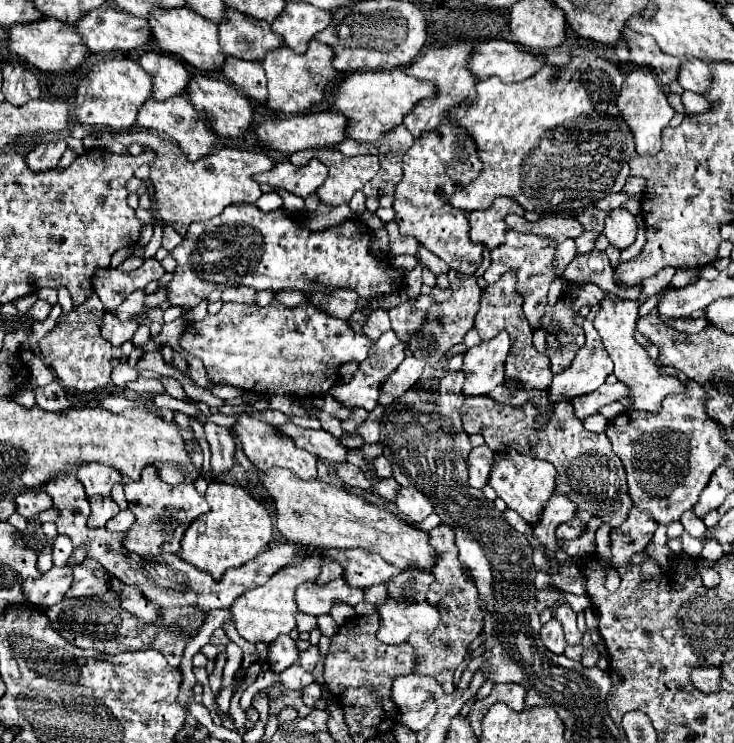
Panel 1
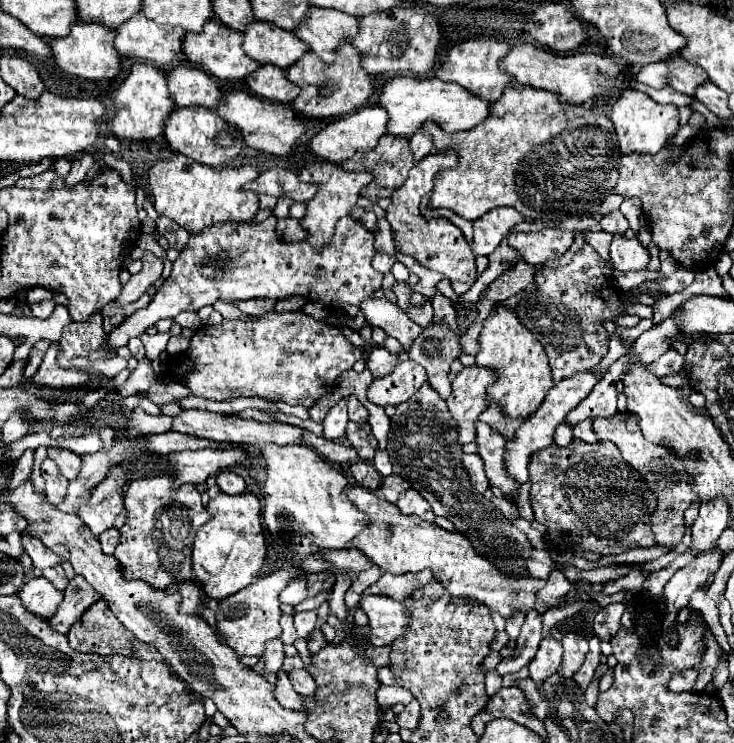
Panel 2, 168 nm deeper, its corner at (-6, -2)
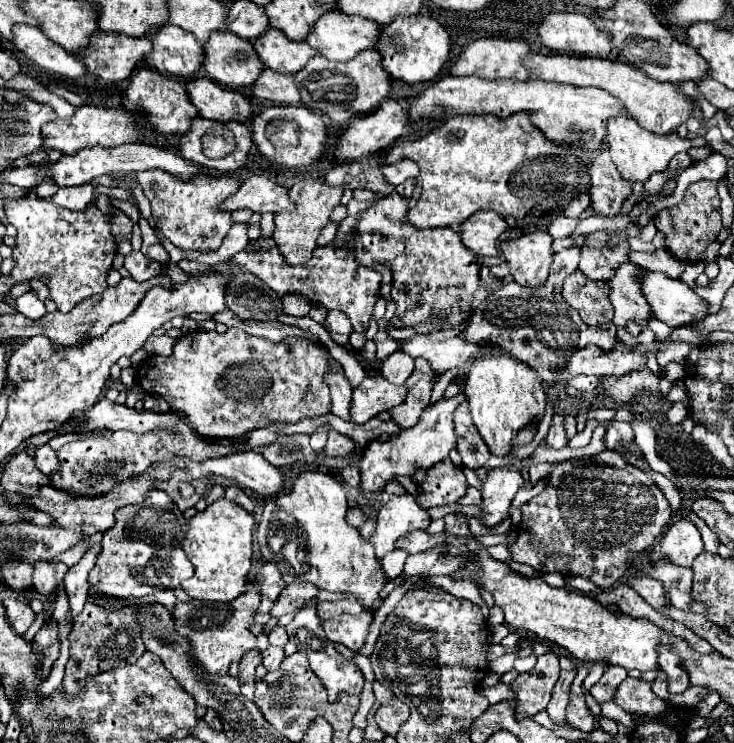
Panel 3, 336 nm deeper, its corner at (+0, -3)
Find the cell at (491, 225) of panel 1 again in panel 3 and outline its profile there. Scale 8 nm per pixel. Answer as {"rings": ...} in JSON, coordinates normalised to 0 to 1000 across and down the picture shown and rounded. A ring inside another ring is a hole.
{"rings":[[[655,283],[655,285],[644,288],[644,291],[639,291],[628,301],[628,323],[647,342],[677,345],[674,323],[691,307],[693,304],[688,301],[688,296],[680,288]]]}

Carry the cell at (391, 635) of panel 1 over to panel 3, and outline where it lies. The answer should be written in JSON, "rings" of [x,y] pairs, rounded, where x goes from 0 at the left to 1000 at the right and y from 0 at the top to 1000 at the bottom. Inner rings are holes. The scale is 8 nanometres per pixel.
{"rings":[[[486,808],[432,810],[432,829],[440,832],[446,859],[478,875],[495,869],[508,837],[508,824],[497,821]]]}

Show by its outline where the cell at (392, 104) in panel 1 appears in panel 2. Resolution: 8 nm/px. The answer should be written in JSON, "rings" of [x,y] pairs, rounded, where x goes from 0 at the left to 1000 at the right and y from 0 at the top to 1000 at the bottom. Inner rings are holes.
{"rings":[[[538,104],[525,112],[516,144],[530,152],[530,171],[527,176],[541,184],[560,184],[571,179],[574,168],[587,160],[601,168],[604,176],[620,179],[631,174],[642,174],[653,168],[666,155],[666,139],[655,131],[639,125],[634,117],[623,112],[604,112],[595,104],[587,106],[568,106],[568,104]]]}

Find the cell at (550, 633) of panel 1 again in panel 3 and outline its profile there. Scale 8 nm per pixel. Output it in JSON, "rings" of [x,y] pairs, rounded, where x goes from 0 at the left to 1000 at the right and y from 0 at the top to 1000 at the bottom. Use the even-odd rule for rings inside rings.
{"rings":[[[745,878],[732,886],[732,894],[721,907],[707,907],[704,915],[696,918],[696,926],[704,931],[704,966],[723,966],[743,956],[762,904],[759,883]]]}

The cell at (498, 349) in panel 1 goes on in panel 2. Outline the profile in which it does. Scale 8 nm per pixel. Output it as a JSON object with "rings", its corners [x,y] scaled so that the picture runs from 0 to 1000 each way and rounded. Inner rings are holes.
{"rings":[[[650,491],[631,494],[631,499],[614,513],[609,548],[620,564],[628,599],[647,591],[647,564],[653,564],[653,559],[663,550],[663,540],[658,540],[658,524],[663,524],[669,513],[674,513],[674,502],[666,497],[653,497]]]}

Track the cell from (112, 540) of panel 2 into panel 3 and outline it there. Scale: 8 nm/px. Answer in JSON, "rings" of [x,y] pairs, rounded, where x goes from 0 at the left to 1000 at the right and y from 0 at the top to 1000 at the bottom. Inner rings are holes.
{"rings":[[[127,732],[113,751],[91,767],[89,773],[89,794],[94,799],[94,816],[99,821],[99,832],[113,821],[116,810],[119,810],[119,799],[121,799],[121,767],[127,767],[129,762],[129,751],[138,743],[138,732]]]}

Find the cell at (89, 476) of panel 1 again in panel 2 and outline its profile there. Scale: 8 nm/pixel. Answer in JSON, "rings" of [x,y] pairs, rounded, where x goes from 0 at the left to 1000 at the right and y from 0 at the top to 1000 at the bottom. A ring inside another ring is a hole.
{"rings":[[[67,602],[64,610],[80,626],[80,637],[86,637],[86,642],[91,647],[105,645],[105,637],[110,631],[110,615],[108,612],[97,610],[97,607],[89,607],[89,604],[78,604],[78,602]]]}

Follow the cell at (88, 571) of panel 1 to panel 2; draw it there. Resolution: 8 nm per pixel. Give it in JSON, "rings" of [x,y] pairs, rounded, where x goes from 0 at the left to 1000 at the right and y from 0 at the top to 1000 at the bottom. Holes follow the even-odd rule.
{"rings":[[[102,777],[94,782],[89,798],[86,798],[86,812],[80,814],[78,825],[67,833],[67,841],[78,849],[91,855],[97,841],[116,825],[119,817],[124,817],[129,809],[135,806],[135,798],[129,798],[129,793],[124,793],[124,787],[119,787],[119,782],[113,782],[113,777]]]}

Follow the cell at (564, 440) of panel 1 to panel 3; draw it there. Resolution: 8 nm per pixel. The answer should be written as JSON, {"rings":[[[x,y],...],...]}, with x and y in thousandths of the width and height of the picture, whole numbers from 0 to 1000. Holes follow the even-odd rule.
{"rings":[[[822,606],[802,616],[753,622],[740,662],[710,681],[713,703],[707,708],[707,724],[693,738],[702,756],[721,759],[740,773],[762,770],[767,775],[794,775],[819,791],[832,791],[849,775],[857,746],[890,735],[892,724],[906,716],[914,700],[911,676],[884,641],[860,624],[846,622],[846,627],[841,627],[838,614],[843,614],[838,606]]]}

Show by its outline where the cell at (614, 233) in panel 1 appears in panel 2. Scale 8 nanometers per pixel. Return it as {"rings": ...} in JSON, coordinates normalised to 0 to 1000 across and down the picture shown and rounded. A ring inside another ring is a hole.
{"rings":[[[851,316],[835,319],[830,343],[832,343],[835,362],[846,367],[876,365],[881,362],[881,354],[884,354],[884,338],[865,319],[862,322],[854,322]]]}

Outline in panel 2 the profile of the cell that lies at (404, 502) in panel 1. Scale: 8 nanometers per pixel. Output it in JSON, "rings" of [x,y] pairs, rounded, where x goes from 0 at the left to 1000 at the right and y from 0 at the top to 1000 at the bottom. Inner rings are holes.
{"rings":[[[554,658],[544,674],[541,674],[541,682],[549,693],[571,693],[574,699],[579,701],[593,701],[593,693],[590,693],[590,685],[587,680],[574,669],[571,661],[565,658]]]}

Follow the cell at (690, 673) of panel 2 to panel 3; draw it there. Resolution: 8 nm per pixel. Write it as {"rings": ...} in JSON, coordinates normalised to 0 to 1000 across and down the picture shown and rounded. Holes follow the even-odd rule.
{"rings":[[[898,904],[898,910],[895,910],[895,913],[892,913],[892,918],[890,918],[890,931],[892,931],[898,939],[903,939],[903,942],[909,942],[909,939],[911,939],[909,921],[911,921],[911,918],[906,918],[906,907],[903,907],[903,904]]]}

